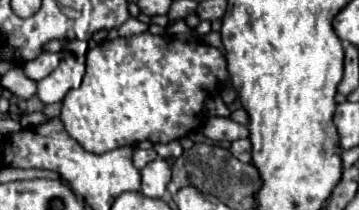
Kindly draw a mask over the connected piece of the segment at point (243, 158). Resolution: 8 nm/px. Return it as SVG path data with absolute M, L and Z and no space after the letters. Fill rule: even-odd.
M242 138L242 140L234 140L230 144L230 152L232 156L236 156L240 162L250 162L250 140Z

